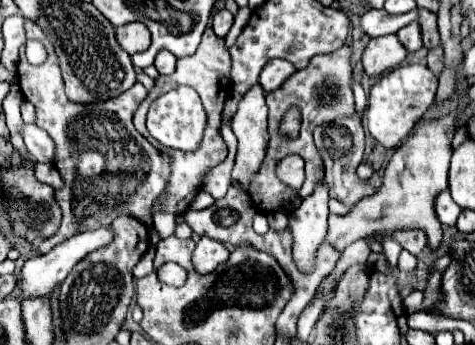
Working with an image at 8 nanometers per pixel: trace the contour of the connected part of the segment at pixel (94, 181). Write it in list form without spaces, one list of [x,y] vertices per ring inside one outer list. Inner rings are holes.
[[[25,21],[25,33],[27,39],[37,39],[45,45],[47,61],[31,65],[25,57],[25,45],[21,45],[17,63],[19,87],[25,99],[35,105],[37,125],[53,137],[57,145],[55,167],[65,179],[65,187],[55,191],[55,199],[63,209],[59,233],[49,241],[41,241],[39,253],[45,255],[69,237],[87,229],[97,229],[99,225],[109,225],[121,215],[131,215],[151,227],[153,201],[169,183],[173,159],[167,153],[157,151],[133,125],[133,113],[149,91],[141,83],[135,83],[127,93],[121,93],[111,101],[75,105],[66,96],[59,59],[47,35],[33,21]]]

